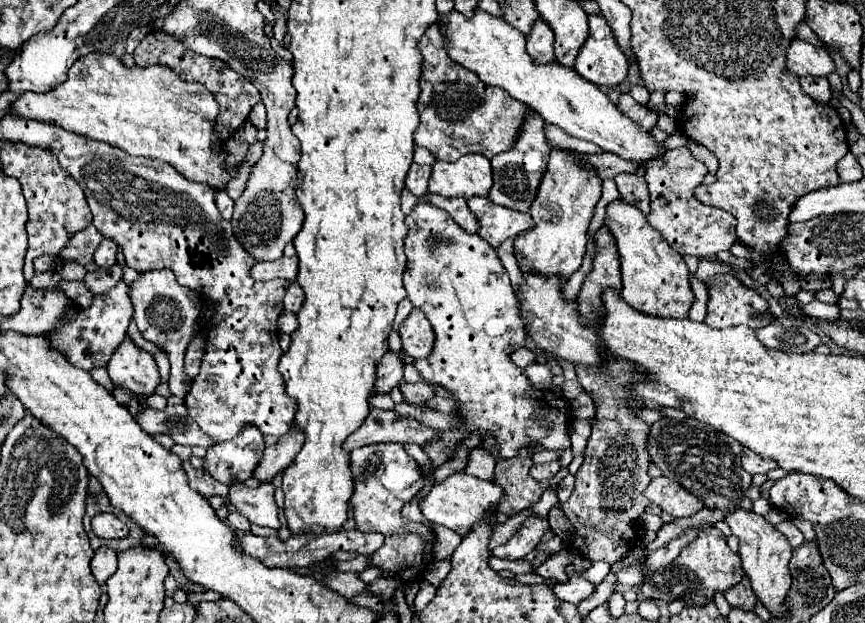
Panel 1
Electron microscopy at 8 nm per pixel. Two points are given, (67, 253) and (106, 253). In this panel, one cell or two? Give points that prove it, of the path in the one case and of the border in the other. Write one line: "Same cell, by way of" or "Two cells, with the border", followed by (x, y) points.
Two cells, with the border (94, 262), (94, 253), (96, 252), (98, 245), (100, 245), (100, 243), (105, 238)

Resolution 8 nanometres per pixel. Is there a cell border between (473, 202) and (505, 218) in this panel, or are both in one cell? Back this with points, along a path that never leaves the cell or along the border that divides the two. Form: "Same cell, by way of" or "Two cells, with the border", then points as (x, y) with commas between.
Same cell, by way of (485, 209)

